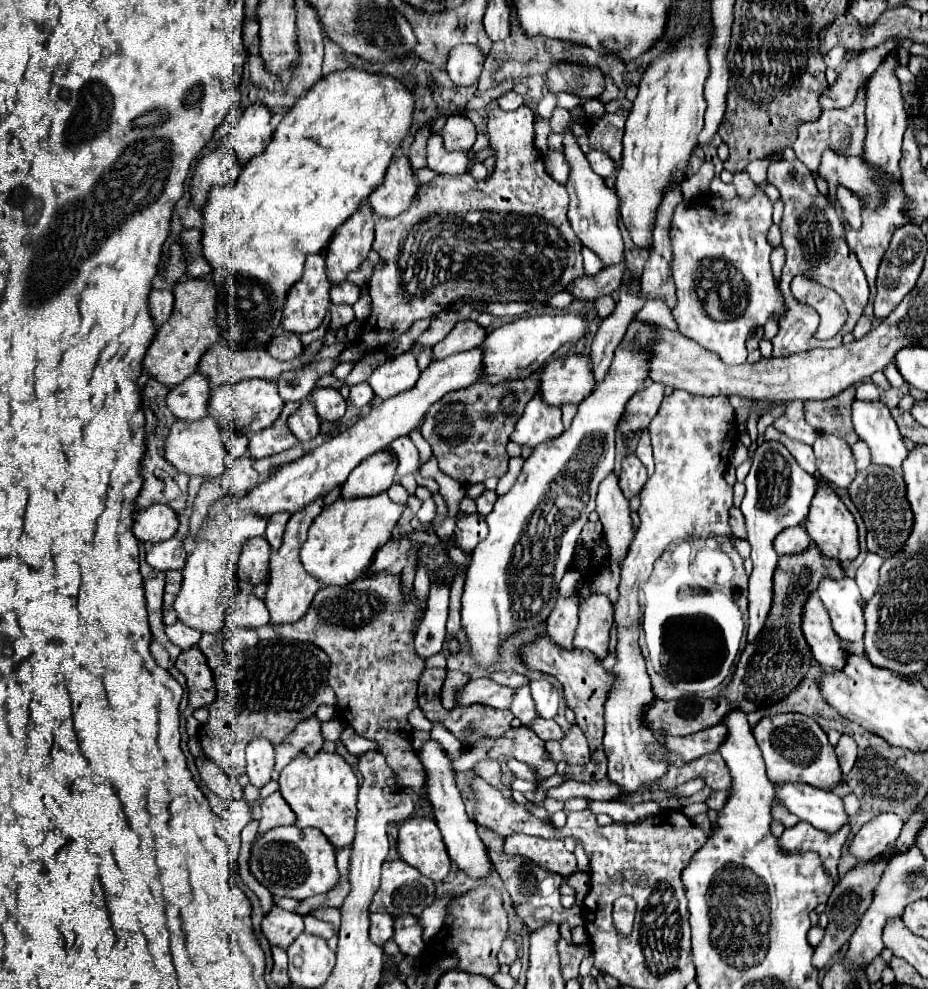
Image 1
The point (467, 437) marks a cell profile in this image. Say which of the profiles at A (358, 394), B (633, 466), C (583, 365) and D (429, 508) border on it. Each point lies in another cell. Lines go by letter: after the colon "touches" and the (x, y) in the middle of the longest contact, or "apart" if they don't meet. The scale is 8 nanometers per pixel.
A: apart
B: apart
C: touches (538, 381)
D: apart

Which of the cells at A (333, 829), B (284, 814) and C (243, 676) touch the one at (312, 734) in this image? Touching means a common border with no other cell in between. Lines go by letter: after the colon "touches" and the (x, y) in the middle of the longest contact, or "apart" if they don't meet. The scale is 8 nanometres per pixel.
A: touches (299, 754)
B: apart
C: touches (294, 729)

